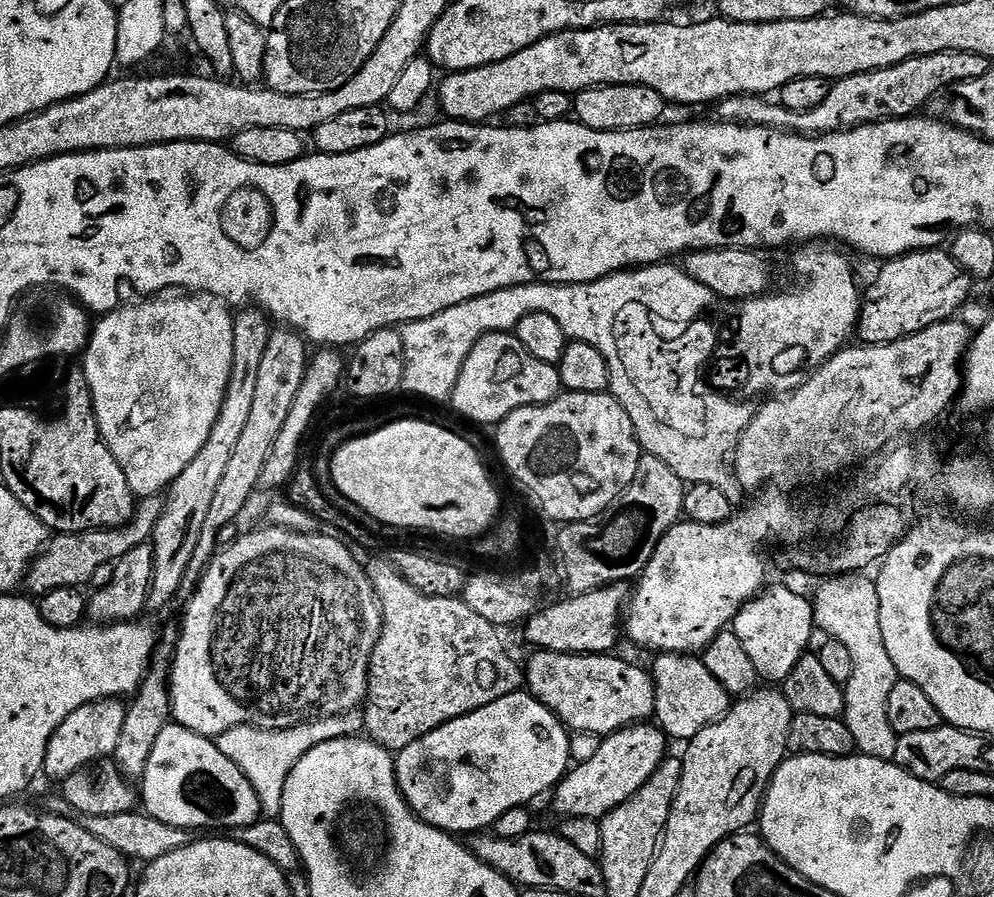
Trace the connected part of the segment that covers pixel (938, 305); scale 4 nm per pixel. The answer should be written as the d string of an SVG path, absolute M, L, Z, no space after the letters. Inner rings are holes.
M951 251L907 252L879 265L876 281L863 293L856 332L861 345L889 344L953 319L968 300L974 281L954 262Z

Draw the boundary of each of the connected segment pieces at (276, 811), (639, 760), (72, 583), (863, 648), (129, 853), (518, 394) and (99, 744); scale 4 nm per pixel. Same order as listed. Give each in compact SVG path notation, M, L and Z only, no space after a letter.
M360 710L343 712L337 716L323 716L306 724L293 728L251 728L248 724L239 724L222 735L215 737L218 750L250 778L250 786L258 794L260 811L265 817L279 817L282 810L282 794L286 786L286 778L290 778L290 770L302 762L302 758L311 748L322 742L345 740L348 736L359 737L364 732L364 713Z
M652 722L629 724L627 728L603 737L594 758L590 758L590 762L576 764L556 785L551 799L557 817L603 820L615 808L622 806L622 802L638 794L642 786L646 786L648 779L669 755L668 744L669 737Z
M146 496L137 503L136 511L122 528L94 528L83 532L53 535L48 543L43 545L40 555L28 568L26 588L28 584L29 590L27 591L33 597L39 598L50 590L91 585L94 570L98 570L98 566L115 564L126 554L130 554L134 546L142 546L151 541L154 526L163 509L164 500L160 496Z
M845 574L825 579L825 584L814 595L814 624L825 633L825 637L842 642L854 658L854 674L850 674L850 682L843 685L844 711L842 719L844 725L854 734L857 751L879 760L893 761L898 750L900 737L897 736L894 726L890 726L890 717L886 714L886 702L890 698L890 690L894 690L898 679L894 661L886 650L886 642L882 642L882 614L878 602L878 590L875 579L864 574Z
M56 794L56 797L49 800L46 810L52 815L64 817L90 834L94 834L94 838L106 842L106 846L114 846L114 850L118 850L132 862L157 860L174 850L182 850L182 846L192 843L194 839L193 833L189 829L170 826L166 822L158 822L158 818L149 816L143 810L106 814L105 816L82 814L80 810L66 802L63 795L60 794Z
M491 332L470 350L462 374L458 374L450 403L474 423L496 426L514 410L531 404L549 404L561 391L557 365L538 362L512 332Z
M116 698L96 700L74 710L74 714L70 714L70 718L66 718L66 722L62 722L62 726L58 726L56 733L48 740L43 773L63 780L87 764L115 755L125 711L125 705Z

